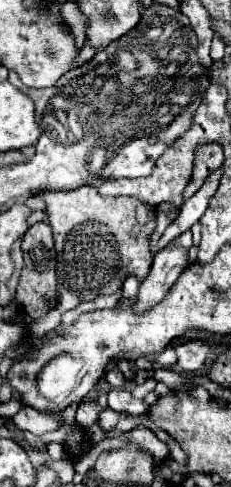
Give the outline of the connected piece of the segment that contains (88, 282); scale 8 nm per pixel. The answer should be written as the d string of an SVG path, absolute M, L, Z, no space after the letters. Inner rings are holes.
M78 187L74 191L44 191L38 193L46 203L46 215L54 229L54 241L56 241L56 253L58 253L58 305L48 311L48 315L38 317L28 323L26 335L32 339L44 337L48 331L56 329L60 325L60 317L66 309L76 307L82 301L92 301L96 295L108 295L122 287L124 279L128 275L136 275L140 281L146 279L152 263L150 253L150 237L156 227L156 209L148 203L138 203L138 199L110 199L102 197L96 187Z

